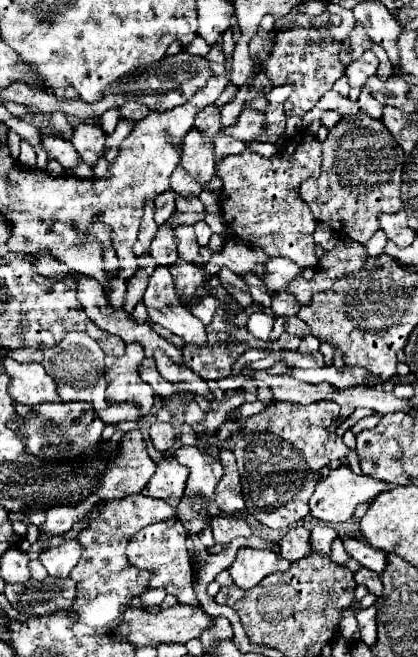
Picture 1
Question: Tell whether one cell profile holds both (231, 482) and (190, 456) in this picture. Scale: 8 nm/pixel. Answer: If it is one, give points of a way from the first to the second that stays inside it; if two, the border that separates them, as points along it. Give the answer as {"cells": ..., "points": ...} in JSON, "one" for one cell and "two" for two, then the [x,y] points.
{"cells":"two","points":[[219,459],[224,467],[224,476],[222,476],[222,479],[219,479],[215,491],[215,499],[223,513]]}

